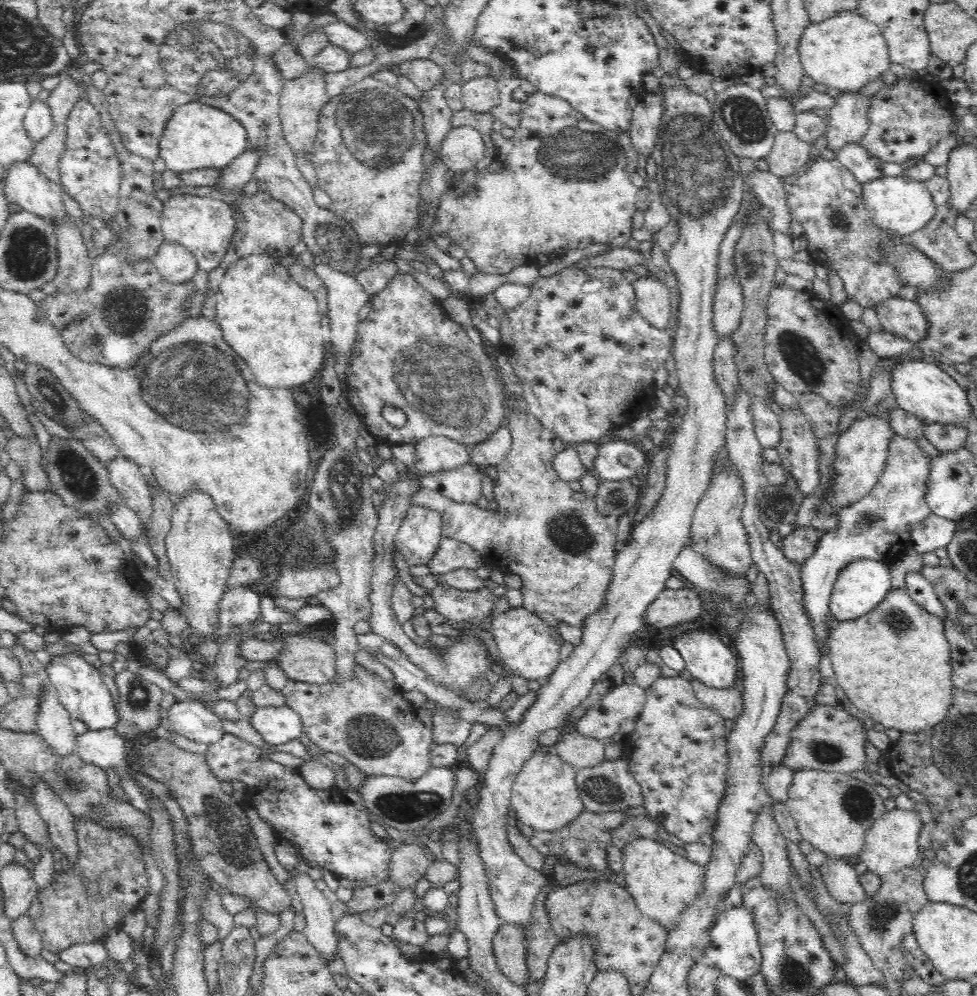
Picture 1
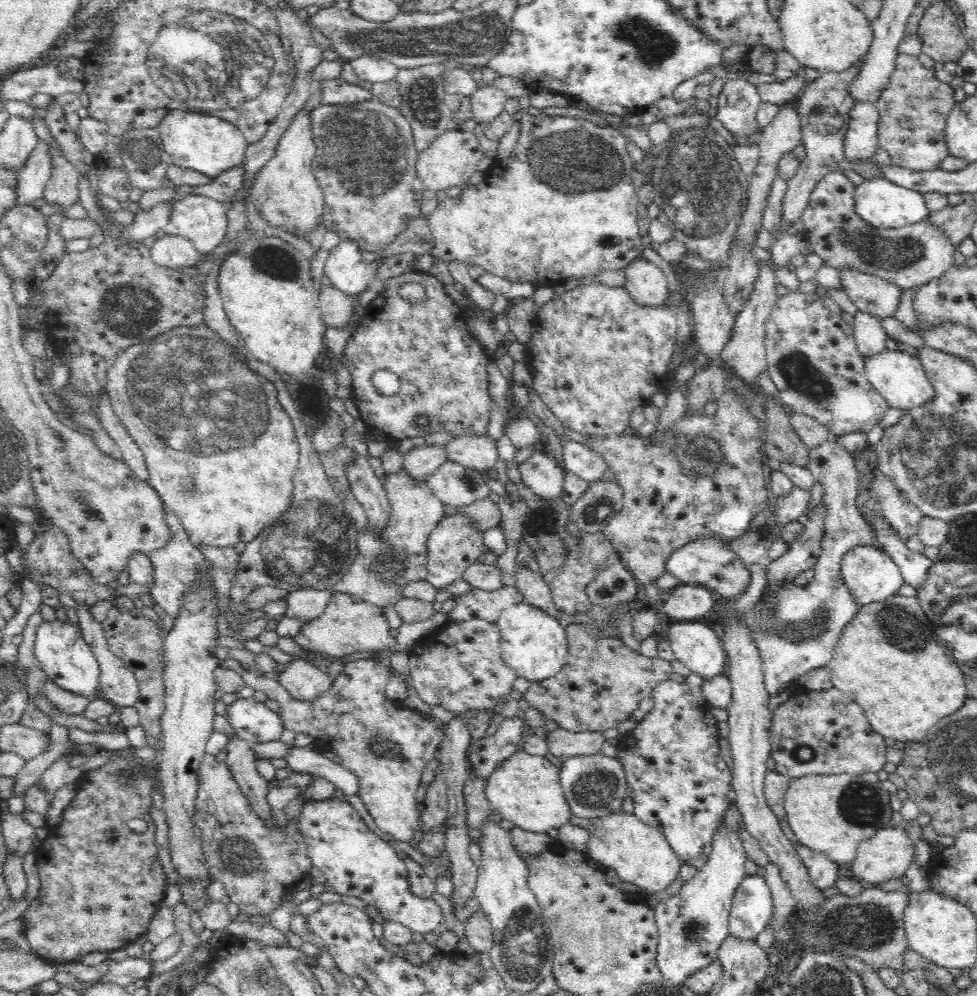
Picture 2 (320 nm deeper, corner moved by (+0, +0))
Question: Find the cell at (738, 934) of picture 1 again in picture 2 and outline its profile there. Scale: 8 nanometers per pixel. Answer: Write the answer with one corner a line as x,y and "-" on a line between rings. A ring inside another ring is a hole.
752,874
738,885
729,914
729,934
740,939
757,939
773,913
771,889
765,878

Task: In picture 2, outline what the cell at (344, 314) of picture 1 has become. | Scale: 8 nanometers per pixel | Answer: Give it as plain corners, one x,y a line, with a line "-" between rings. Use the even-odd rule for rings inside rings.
341,241
330,252
323,274
330,278
338,290
357,295
374,282
378,268
385,259
384,255
380,255
375,261
366,263
356,241

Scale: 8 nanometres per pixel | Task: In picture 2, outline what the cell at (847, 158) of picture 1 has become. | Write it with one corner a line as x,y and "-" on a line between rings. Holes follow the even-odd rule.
855,100
850,110
849,129
845,136
845,159
868,160
878,148
879,110
876,102

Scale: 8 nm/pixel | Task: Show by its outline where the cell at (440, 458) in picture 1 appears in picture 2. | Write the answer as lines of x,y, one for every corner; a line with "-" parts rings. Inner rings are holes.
459,435
445,444
448,461
480,471
493,474
494,466
500,455
496,449
496,439
488,435

